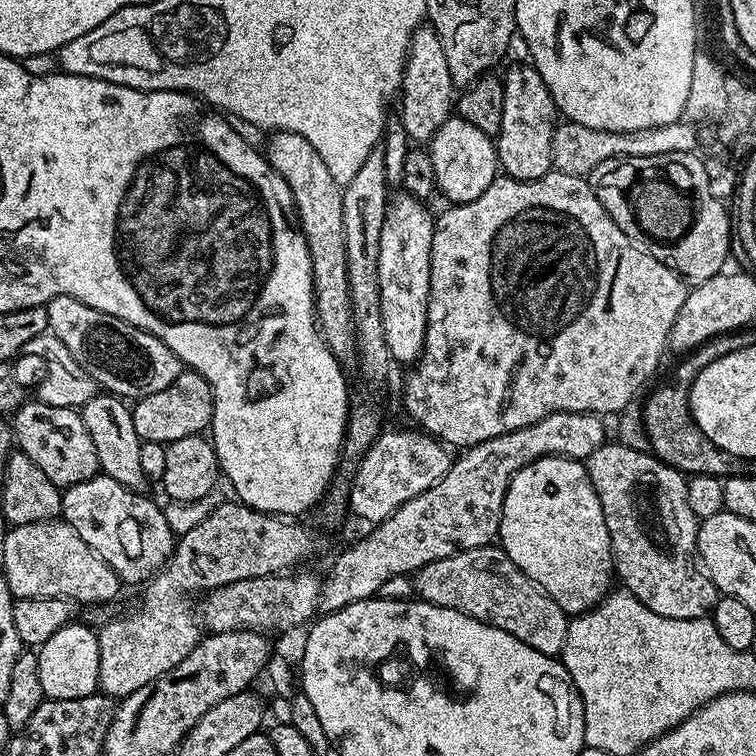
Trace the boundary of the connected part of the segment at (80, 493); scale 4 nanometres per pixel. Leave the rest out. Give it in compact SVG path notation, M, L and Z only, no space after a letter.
M103 474L63 489L60 498L64 523L78 530L78 538L93 548L125 585L140 586L151 580L167 564L176 546L177 537L167 525L163 507L148 498Z

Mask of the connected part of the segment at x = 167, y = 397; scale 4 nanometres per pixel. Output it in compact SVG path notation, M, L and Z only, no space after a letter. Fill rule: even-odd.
M181 370L178 378L166 386L166 390L158 390L158 394L135 401L131 410L134 430L140 435L141 441L149 440L167 446L178 438L201 435L211 425L212 391L206 378L191 370Z

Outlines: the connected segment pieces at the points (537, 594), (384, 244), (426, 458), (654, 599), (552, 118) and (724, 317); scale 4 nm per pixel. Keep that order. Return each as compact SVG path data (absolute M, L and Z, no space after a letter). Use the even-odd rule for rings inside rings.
M499 546L471 548L470 550L459 552L453 556L444 556L441 560L429 560L426 566L422 566L414 574L414 592L425 604L433 604L434 606L442 606L443 608L449 608L450 610L458 610L470 618L482 621L483 624L489 624L498 630L506 630L506 634L514 634L514 638L526 642L526 646L534 646L534 650L538 650L542 654L559 657L561 653L563 653L564 643L566 642L566 630L568 629L568 621L570 619L569 613L563 612L558 606L558 602L554 602L554 598L550 598L550 594L546 594L546 590L542 590L536 585L525 572L518 570L518 566L514 566L514 562L506 555L503 548Z
M407 194L393 195L382 222L382 234L378 246L378 290L382 330L386 338L388 355L400 364L415 365L424 351L426 326L428 325L428 299L430 298L430 250L432 249L433 213L428 213L425 201L415 200Z
M420 430L412 431L416 432L381 431L379 438L372 443L371 448L359 457L357 464L360 465L357 466L356 473L350 476L351 487L348 489L348 506L351 515L361 516L362 519L369 520L369 525L375 526L380 521L390 518L390 514L394 514L394 510L398 510L398 506L402 506L410 498L422 494L448 473L454 459L453 453L448 453L451 451L436 437L427 435ZM366 495L369 498L369 504L358 505L358 499L362 500Z
M605 442L586 461L588 477L600 499L606 530L610 530L614 576L642 606L662 614L662 618L702 618L711 613L718 593L696 555L697 516L688 501L688 480L678 468L671 468L647 451L628 448L619 442Z
M512 68L502 76L505 101L503 103L501 132L494 137L496 158L503 175L511 176L514 180L537 180L550 171L552 166L552 139L558 120L558 109L552 101L546 82L536 73L535 68Z
M731 270L695 285L689 291L678 318L668 335L668 348L671 351L687 354L692 349L704 344L714 336L735 333L752 316L752 280L748 276L739 276Z

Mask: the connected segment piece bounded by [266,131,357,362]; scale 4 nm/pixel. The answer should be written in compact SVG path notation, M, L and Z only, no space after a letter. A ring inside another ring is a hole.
M273 131L266 140L266 159L272 169L290 186L296 203L296 214L300 228L312 255L312 287L316 290L316 319L323 336L336 359L341 362L355 361L356 330L352 323L352 303L350 302L350 282L346 270L346 234L342 226L341 185L334 182L326 162L302 138L302 134Z

